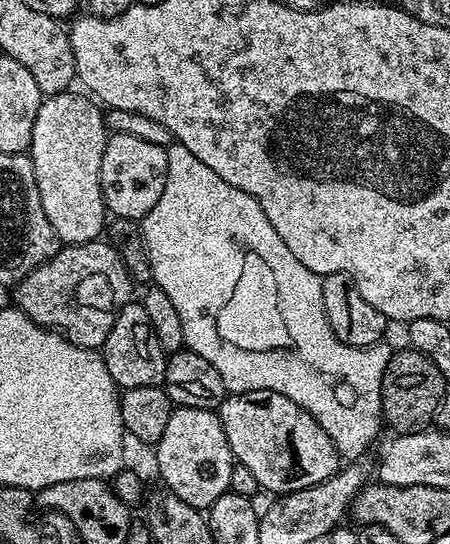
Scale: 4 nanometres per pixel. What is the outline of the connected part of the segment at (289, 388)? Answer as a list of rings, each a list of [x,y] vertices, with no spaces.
[[[179,144],[167,147],[168,151],[168,175],[166,176],[166,188],[162,188],[162,196],[158,196],[158,204],[150,208],[150,212],[142,219],[142,229],[144,231],[144,246],[148,249],[148,259],[152,269],[152,282],[170,296],[174,303],[174,309],[182,319],[182,336],[187,349],[194,351],[202,360],[210,360],[214,364],[214,369],[218,371],[218,376],[222,376],[222,384],[228,394],[245,394],[251,390],[265,390],[266,392],[278,392],[286,396],[286,400],[294,400],[298,408],[306,408],[318,424],[322,424],[322,432],[330,436],[330,440],[336,445],[336,451],[345,459],[356,460],[368,450],[368,445],[376,438],[376,433],[382,427],[382,415],[380,412],[380,389],[382,388],[382,376],[386,372],[386,364],[391,360],[394,353],[393,347],[377,344],[375,346],[351,346],[342,344],[338,336],[330,328],[326,320],[326,312],[322,304],[322,278],[321,275],[310,272],[286,244],[282,244],[282,236],[274,232],[274,224],[266,220],[266,212],[242,188],[234,188],[234,184],[226,184],[218,172],[210,172],[190,148]]]

